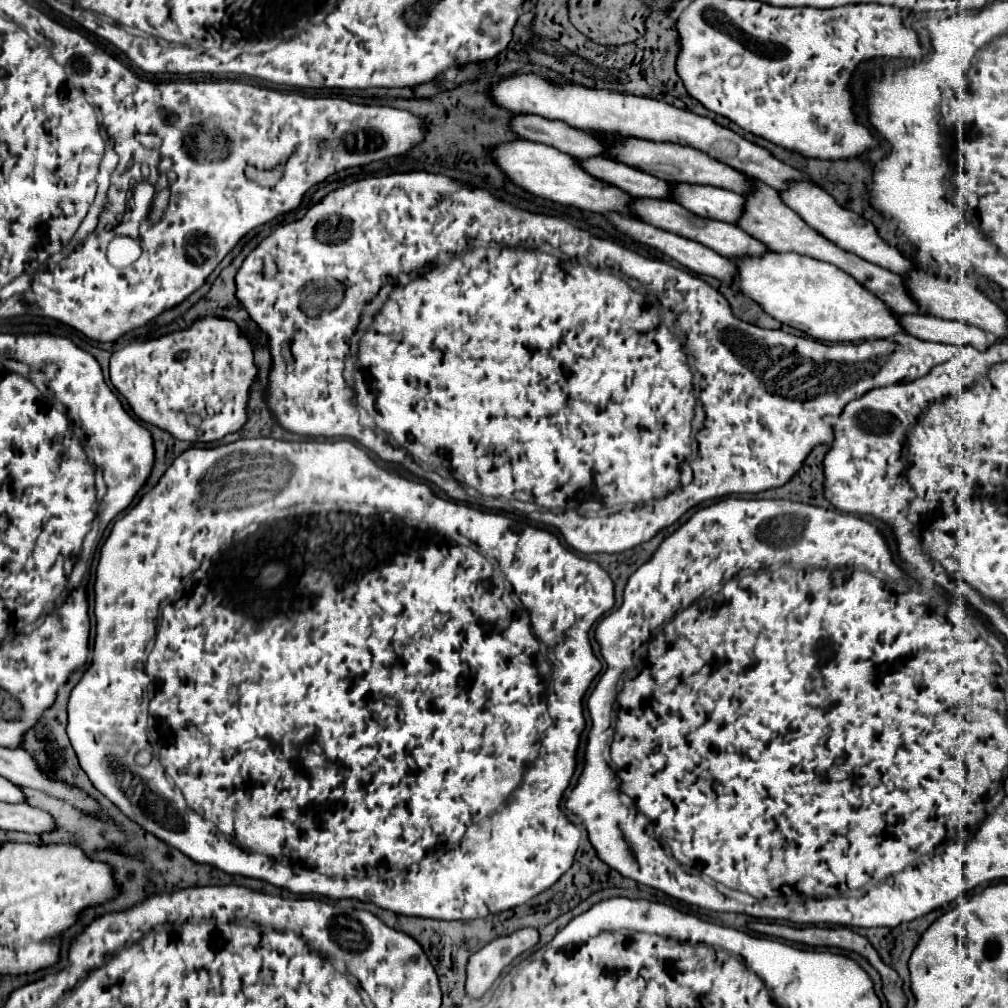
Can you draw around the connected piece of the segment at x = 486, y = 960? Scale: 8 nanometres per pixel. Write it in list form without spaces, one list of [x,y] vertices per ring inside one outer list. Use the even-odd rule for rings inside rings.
[[[522,928],[512,936],[492,940],[482,950],[472,954],[468,962],[468,980],[466,980],[468,996],[480,998],[500,976],[504,966],[510,964],[522,952],[530,950],[536,942],[538,942],[538,930]]]

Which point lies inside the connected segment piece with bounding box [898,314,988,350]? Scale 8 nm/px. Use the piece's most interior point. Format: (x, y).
(924, 327)

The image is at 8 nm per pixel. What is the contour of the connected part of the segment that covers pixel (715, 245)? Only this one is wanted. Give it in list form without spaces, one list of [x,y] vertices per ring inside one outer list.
[[[632,198],[632,214],[646,222],[646,224],[652,224],[656,228],[662,228],[662,230],[668,230],[668,232],[674,232],[674,234],[680,234],[684,238],[692,238],[692,240],[698,240],[700,244],[712,248],[714,252],[718,252],[720,256],[726,256],[726,258],[736,258],[736,256],[760,256],[764,254],[768,248],[758,242],[756,238],[748,236],[744,230],[740,230],[736,224],[728,224],[728,222],[718,222],[718,220],[708,220],[708,218],[700,218],[688,210],[684,210],[680,204],[676,202],[670,202],[670,200],[656,200],[656,198]]]

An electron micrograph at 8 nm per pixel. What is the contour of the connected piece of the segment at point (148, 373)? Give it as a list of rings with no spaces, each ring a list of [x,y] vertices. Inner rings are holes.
[[[204,316],[204,320],[196,320],[186,330],[128,344],[110,358],[110,382],[128,400],[134,414],[140,420],[170,432],[174,438],[188,442],[216,442],[226,434],[238,432],[248,420],[248,392],[256,378],[258,366],[254,362],[254,344],[236,328],[236,324],[232,324],[232,320],[220,320],[218,316]]]

